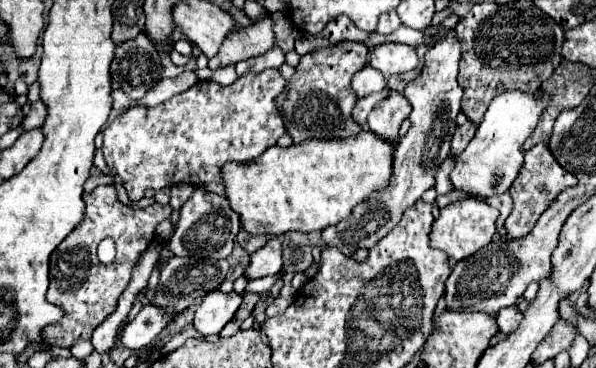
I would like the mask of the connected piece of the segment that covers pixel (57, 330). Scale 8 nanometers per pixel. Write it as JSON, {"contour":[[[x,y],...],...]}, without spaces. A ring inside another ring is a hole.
{"contour":[[[112,185],[84,193],[84,203],[84,221],[54,249],[50,257],[50,287],[46,299],[58,305],[64,311],[64,317],[56,325],[42,329],[40,337],[56,347],[72,347],[78,337],[90,339],[94,329],[116,311],[116,301],[126,289],[136,261],[152,243],[156,225],[172,213],[170,205],[160,203],[146,209],[130,209],[118,201]],[[104,237],[112,237],[116,241],[116,259],[110,265],[100,263],[96,257],[96,247]]]}

